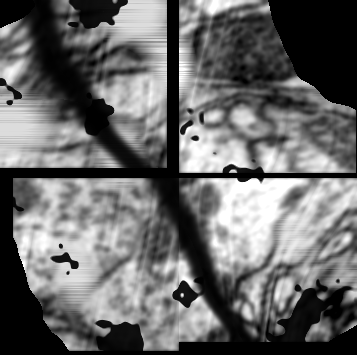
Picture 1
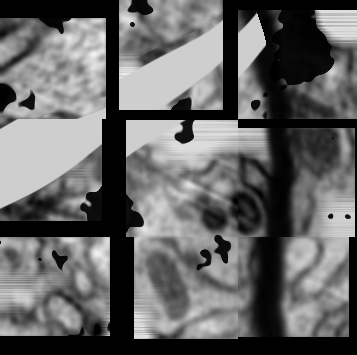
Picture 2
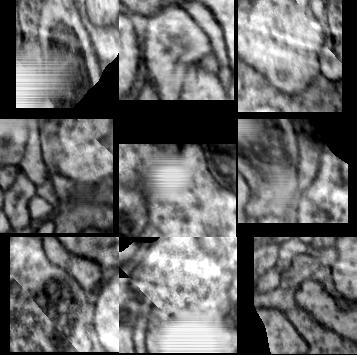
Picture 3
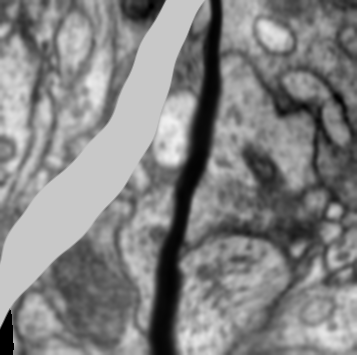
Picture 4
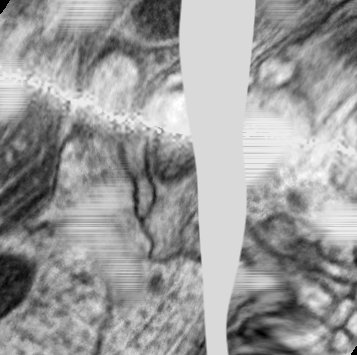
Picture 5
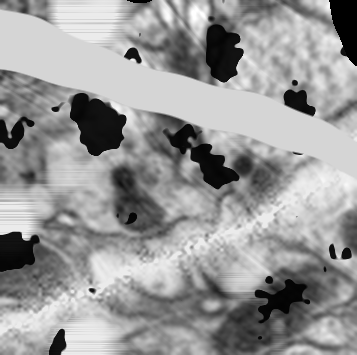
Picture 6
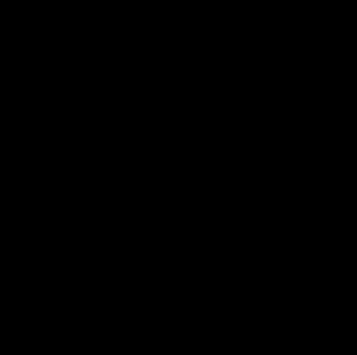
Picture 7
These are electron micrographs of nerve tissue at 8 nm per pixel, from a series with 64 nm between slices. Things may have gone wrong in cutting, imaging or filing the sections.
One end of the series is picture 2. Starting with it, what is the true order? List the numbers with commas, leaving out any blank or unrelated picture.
2, 1, 6, 5, 3, 4

